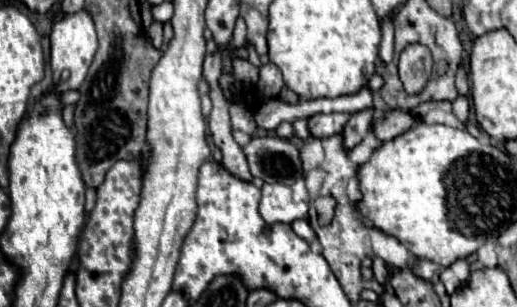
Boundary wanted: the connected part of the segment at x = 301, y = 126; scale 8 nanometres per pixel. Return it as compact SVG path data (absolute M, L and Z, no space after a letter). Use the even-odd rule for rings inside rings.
M303 117L303 119L293 121L293 131L295 131L295 137L299 137L299 139L311 137L311 133L309 133L309 119Z

